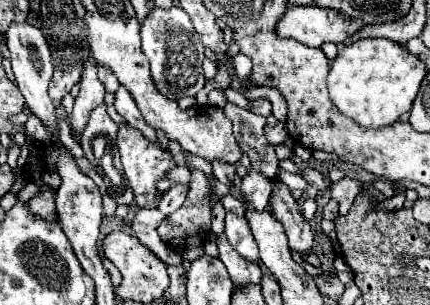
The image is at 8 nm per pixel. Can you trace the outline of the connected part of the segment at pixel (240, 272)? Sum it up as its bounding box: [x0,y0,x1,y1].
[216,235,262,285]

